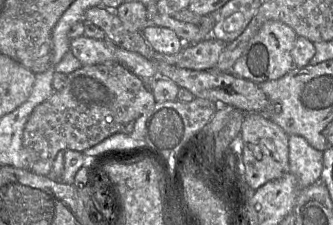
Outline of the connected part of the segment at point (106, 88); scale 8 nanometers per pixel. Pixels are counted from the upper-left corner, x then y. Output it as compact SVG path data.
M121 63L82 66L68 74L63 88L54 91L30 114L23 132L29 170L47 176L59 151L84 152L115 133L144 140L146 121L155 103L143 80Z

